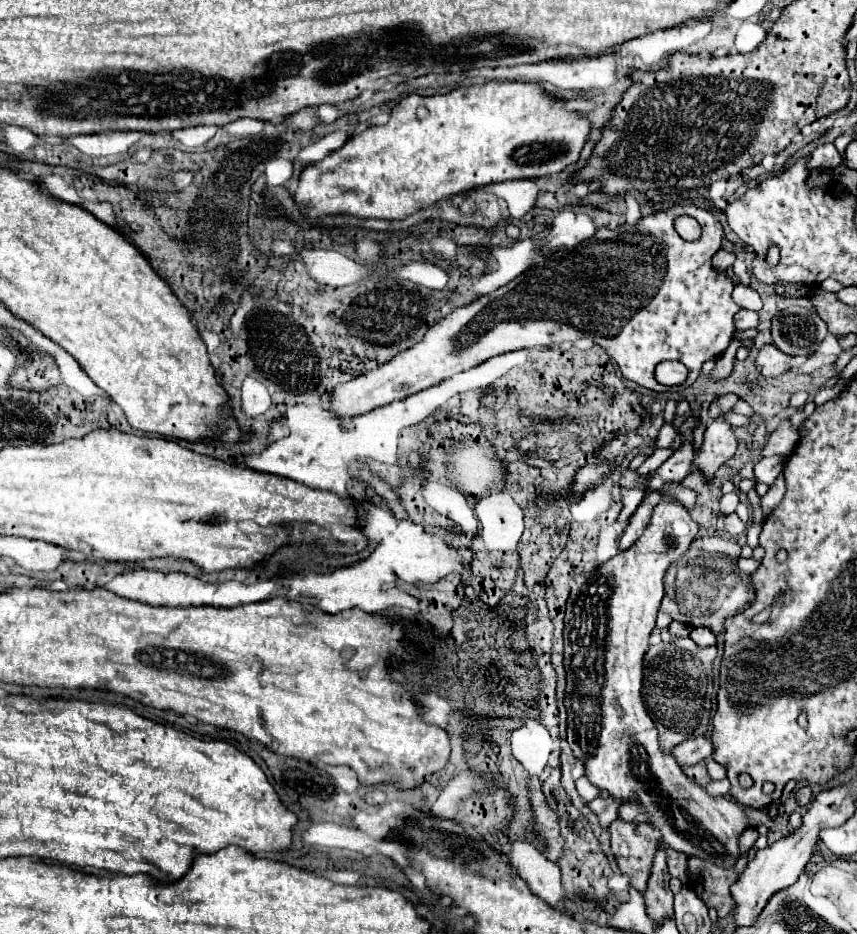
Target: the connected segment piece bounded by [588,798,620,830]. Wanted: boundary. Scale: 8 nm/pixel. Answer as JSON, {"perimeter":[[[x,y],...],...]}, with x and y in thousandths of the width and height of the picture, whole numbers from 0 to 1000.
{"perimeter":[[[695,854],[695,857],[691,857],[691,859],[686,859],[686,863],[688,863],[688,867],[698,874],[698,878],[700,878],[700,884],[707,889],[709,884],[712,884],[712,880],[716,880],[719,878],[719,874],[721,874],[721,859],[719,857],[714,857],[714,854]]]}

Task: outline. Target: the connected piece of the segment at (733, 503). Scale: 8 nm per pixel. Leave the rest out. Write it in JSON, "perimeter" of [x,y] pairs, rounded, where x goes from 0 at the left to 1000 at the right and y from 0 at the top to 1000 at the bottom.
{"perimeter":[[[859,527],[845,529],[840,533],[840,546],[838,546],[835,552],[849,552],[849,550],[854,550],[859,546],[859,542],[861,542],[861,529]]]}

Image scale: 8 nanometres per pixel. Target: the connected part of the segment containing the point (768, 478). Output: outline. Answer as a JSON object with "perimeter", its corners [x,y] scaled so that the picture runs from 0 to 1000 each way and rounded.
{"perimeter":[[[905,488],[898,490],[889,490],[882,499],[880,499],[880,512],[887,518],[901,518],[905,514],[905,510],[912,505],[912,497]]]}

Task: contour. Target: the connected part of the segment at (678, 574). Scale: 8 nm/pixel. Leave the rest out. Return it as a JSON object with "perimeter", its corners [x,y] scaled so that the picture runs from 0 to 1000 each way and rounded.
{"perimeter":[[[821,574],[821,576],[810,578],[805,589],[791,602],[786,602],[782,606],[782,610],[777,610],[777,619],[775,619],[777,634],[775,634],[770,653],[775,653],[786,664],[791,664],[805,672],[821,670],[821,672],[831,675],[833,681],[838,681],[845,675],[845,664],[849,660],[856,660],[856,657],[870,653],[880,642],[880,632],[873,623],[873,615],[868,615],[859,606],[861,597],[863,597],[863,585],[859,582],[859,578],[854,574]]]}

